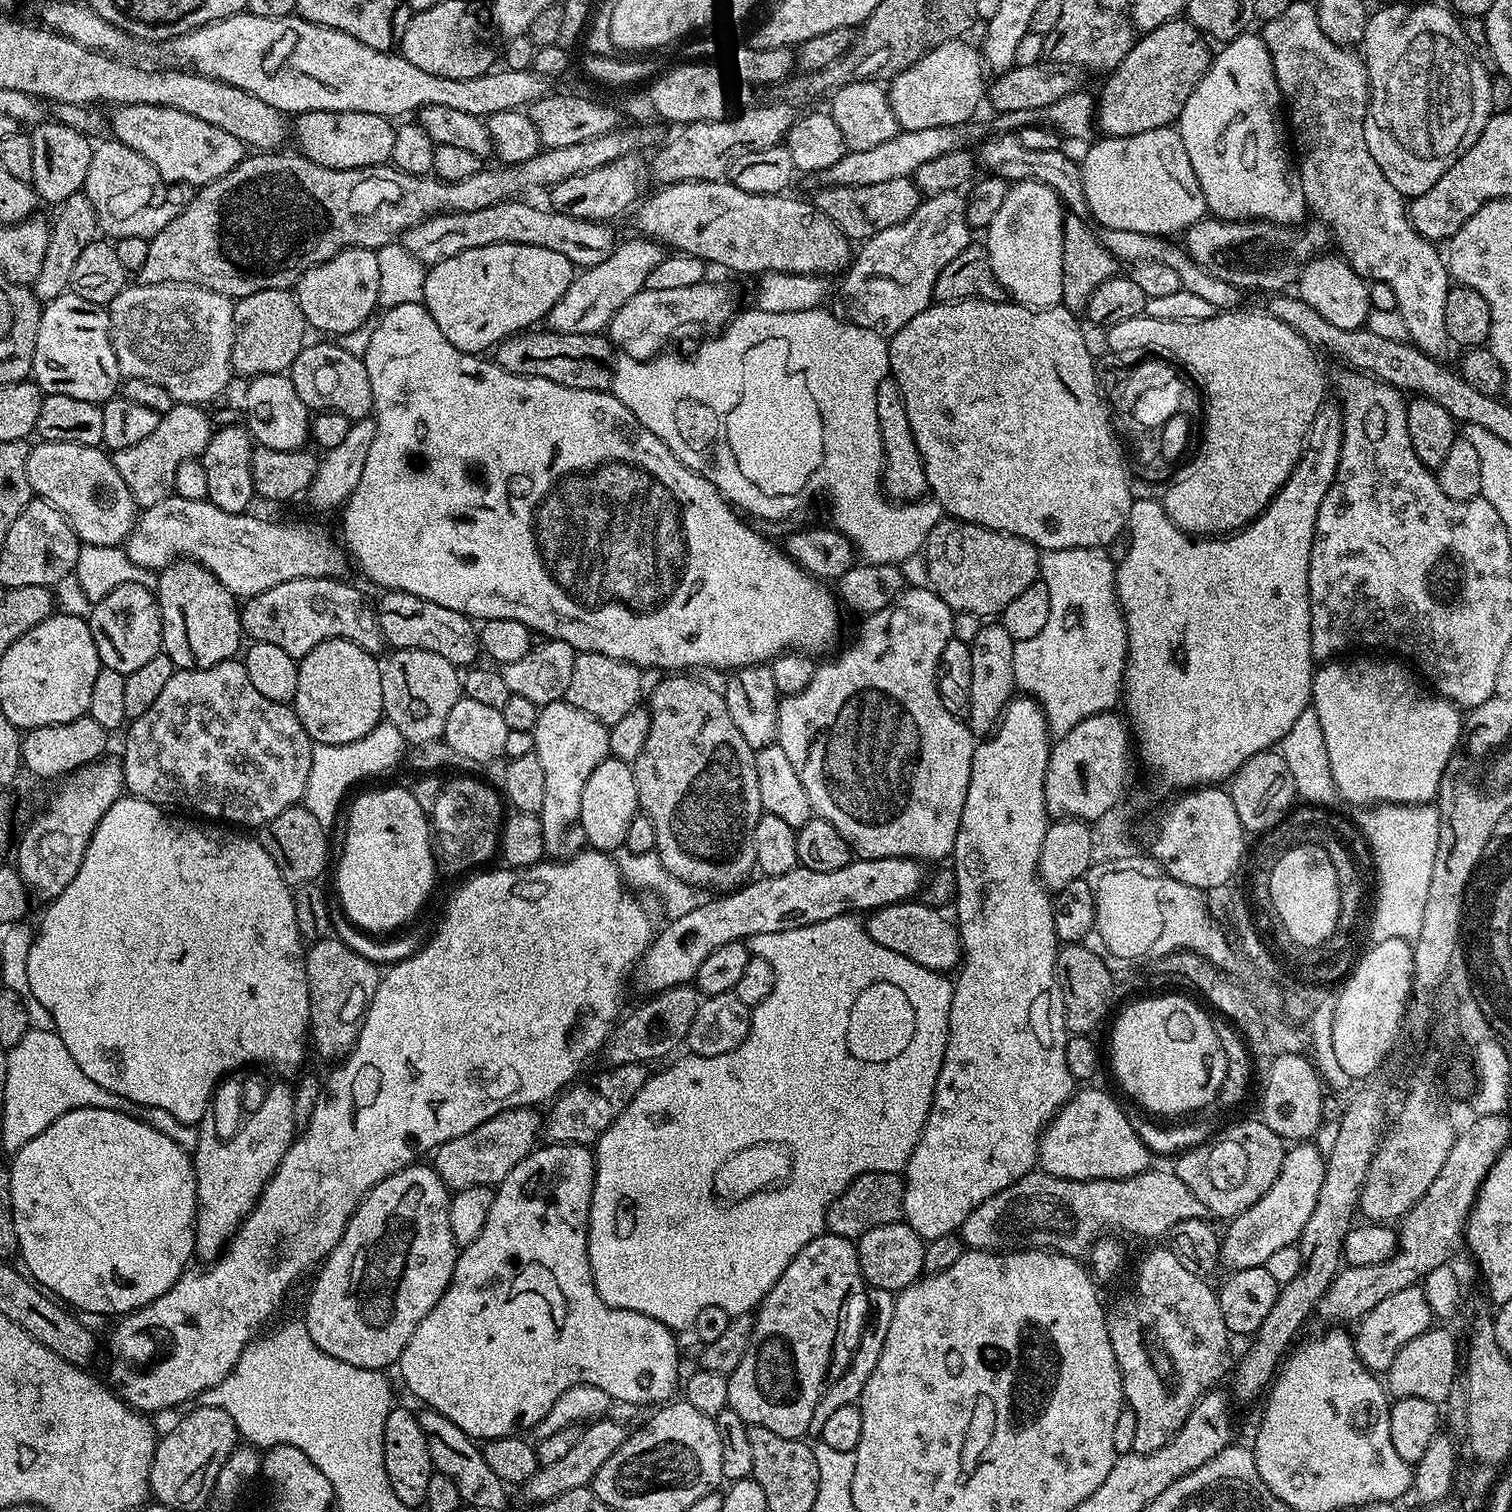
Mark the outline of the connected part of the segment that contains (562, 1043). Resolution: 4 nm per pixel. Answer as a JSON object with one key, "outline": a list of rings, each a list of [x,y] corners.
{"outline":[[[585,850],[569,860],[560,860],[555,862],[556,864],[548,863],[541,862],[529,868],[499,866],[500,868],[494,869],[493,872],[477,871],[468,878],[473,880],[466,881],[457,890],[456,897],[449,902],[448,909],[440,920],[440,929],[431,933],[427,944],[408,959],[391,965],[381,975],[380,985],[370,1002],[352,1053],[339,1066],[333,1067],[336,1069],[329,1080],[323,1081],[310,1122],[303,1125],[302,1131],[286,1150],[278,1170],[268,1180],[258,1202],[252,1207],[252,1213],[240,1223],[240,1228],[228,1241],[228,1247],[214,1262],[200,1266],[204,1268],[198,1269],[197,1272],[185,1270],[173,1288],[162,1294],[162,1298],[115,1321],[116,1329],[108,1336],[108,1348],[112,1351],[110,1384],[125,1404],[135,1408],[137,1412],[153,1414],[152,1412],[160,1412],[163,1408],[172,1408],[175,1404],[184,1404],[187,1400],[195,1401],[206,1389],[222,1382],[222,1378],[226,1378],[230,1370],[234,1370],[244,1349],[252,1343],[256,1334],[252,1332],[258,1331],[275,1314],[276,1307],[283,1302],[284,1295],[288,1292],[288,1287],[303,1272],[311,1273],[330,1255],[334,1246],[338,1246],[357,1206],[363,1202],[372,1187],[390,1174],[417,1163],[423,1157],[420,1156],[423,1152],[431,1153],[441,1144],[450,1142],[450,1138],[470,1134],[474,1126],[482,1126],[482,1122],[494,1118],[494,1114],[511,1108],[530,1108],[544,1103],[547,1105],[583,1073],[580,1071],[587,1066],[588,1059],[595,1052],[597,1055],[607,1044],[614,1025],[622,1016],[620,995],[624,992],[626,974],[620,969],[620,956],[624,960],[639,961],[644,955],[644,949],[654,939],[652,920],[648,917],[647,910],[631,896],[633,893],[626,890],[619,866],[609,853]]]}

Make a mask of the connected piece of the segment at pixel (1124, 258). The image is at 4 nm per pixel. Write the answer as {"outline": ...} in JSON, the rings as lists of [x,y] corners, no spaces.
{"outline":[[[1101,227],[1095,229],[1095,234],[1102,242],[1102,246],[1106,246],[1106,250],[1110,250],[1112,257],[1121,265],[1131,266],[1143,260],[1163,262],[1164,265],[1170,266],[1178,273],[1181,288],[1185,288],[1190,294],[1199,294],[1204,301],[1210,302],[1210,306],[1214,306],[1217,310],[1232,310],[1239,305],[1236,303],[1242,296],[1241,289],[1230,286],[1230,282],[1222,282],[1222,278],[1214,278],[1214,274],[1202,270],[1202,266],[1198,266],[1188,257],[1187,251],[1181,250],[1179,247],[1176,249],[1172,242],[1166,242],[1163,236],[1147,236],[1138,234],[1134,230],[1114,230]]]}

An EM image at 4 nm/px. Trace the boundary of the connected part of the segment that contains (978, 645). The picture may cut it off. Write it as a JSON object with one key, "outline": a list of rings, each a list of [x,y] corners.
{"outline":[[[998,622],[981,623],[978,634],[970,642],[970,666],[974,673],[970,681],[970,706],[966,713],[966,723],[972,735],[984,738],[995,729],[1004,715],[1004,708],[1017,691],[1014,678],[1014,646],[1016,641],[1006,634]]]}

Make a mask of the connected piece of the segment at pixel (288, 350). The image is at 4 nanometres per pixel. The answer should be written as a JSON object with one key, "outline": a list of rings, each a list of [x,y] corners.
{"outline":[[[287,288],[258,290],[258,294],[241,296],[232,305],[234,310],[234,346],[232,370],[237,377],[251,378],[291,369],[294,358],[306,343],[306,321],[295,295]]]}

